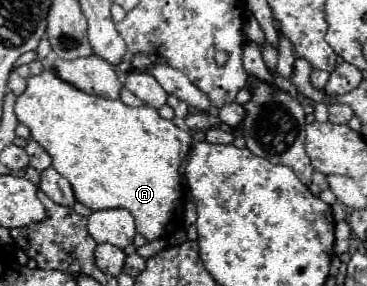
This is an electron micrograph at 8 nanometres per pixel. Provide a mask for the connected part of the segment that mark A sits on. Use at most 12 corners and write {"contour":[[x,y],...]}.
{"contour":[[30,77],[16,117],[76,201],[184,223],[188,131]]}

